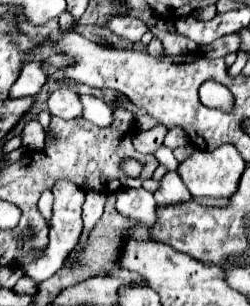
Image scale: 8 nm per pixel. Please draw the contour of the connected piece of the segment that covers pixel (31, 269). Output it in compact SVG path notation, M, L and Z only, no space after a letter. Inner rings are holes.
M60 179L60 183L52 187L52 193L54 193L54 205L52 205L52 219L50 219L50 243L44 255L36 259L34 263L26 265L24 269L24 275L36 283L48 279L52 273L56 273L64 265L64 257L76 247L76 241L82 233L82 203L84 203L86 193L80 191L80 187L76 187L74 183L68 183L68 179L66 181Z

